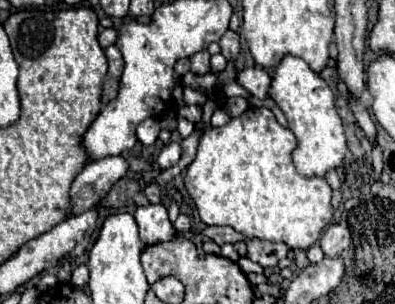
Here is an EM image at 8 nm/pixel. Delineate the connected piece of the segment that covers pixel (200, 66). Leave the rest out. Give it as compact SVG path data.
M201 50L191 56L191 72L193 74L207 74L209 72L209 58L211 54L207 50Z

